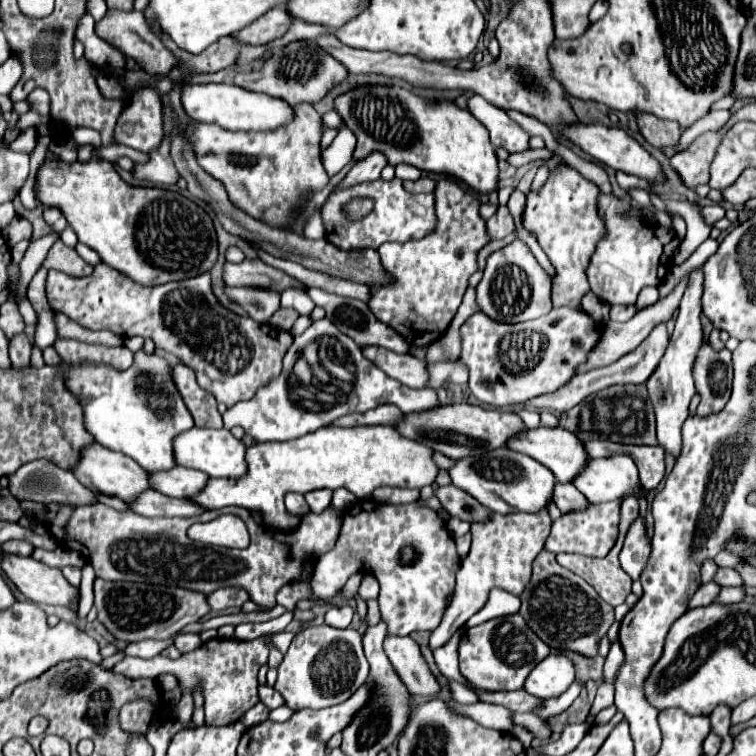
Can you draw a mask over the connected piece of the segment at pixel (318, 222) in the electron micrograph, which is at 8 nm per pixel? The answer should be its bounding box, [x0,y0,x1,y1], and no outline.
[303,211,325,239]

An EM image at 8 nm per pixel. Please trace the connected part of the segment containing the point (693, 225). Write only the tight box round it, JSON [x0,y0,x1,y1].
[665,199,711,265]

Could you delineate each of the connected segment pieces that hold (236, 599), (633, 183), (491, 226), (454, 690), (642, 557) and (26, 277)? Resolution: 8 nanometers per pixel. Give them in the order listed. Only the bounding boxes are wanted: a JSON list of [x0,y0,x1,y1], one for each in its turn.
[[207,587,249,611],[615,173,651,193],[487,207,515,239],[449,681,479,703],[619,517,651,581],[15,233,59,301]]

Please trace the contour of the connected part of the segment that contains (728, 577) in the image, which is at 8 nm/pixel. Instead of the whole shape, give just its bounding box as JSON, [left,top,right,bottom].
[713,569,743,587]

